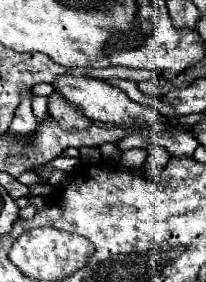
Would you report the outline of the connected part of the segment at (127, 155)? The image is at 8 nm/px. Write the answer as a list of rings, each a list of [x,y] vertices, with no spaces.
[[[133,148],[122,152],[120,164],[126,168],[137,168],[144,164],[146,158],[146,149]]]

